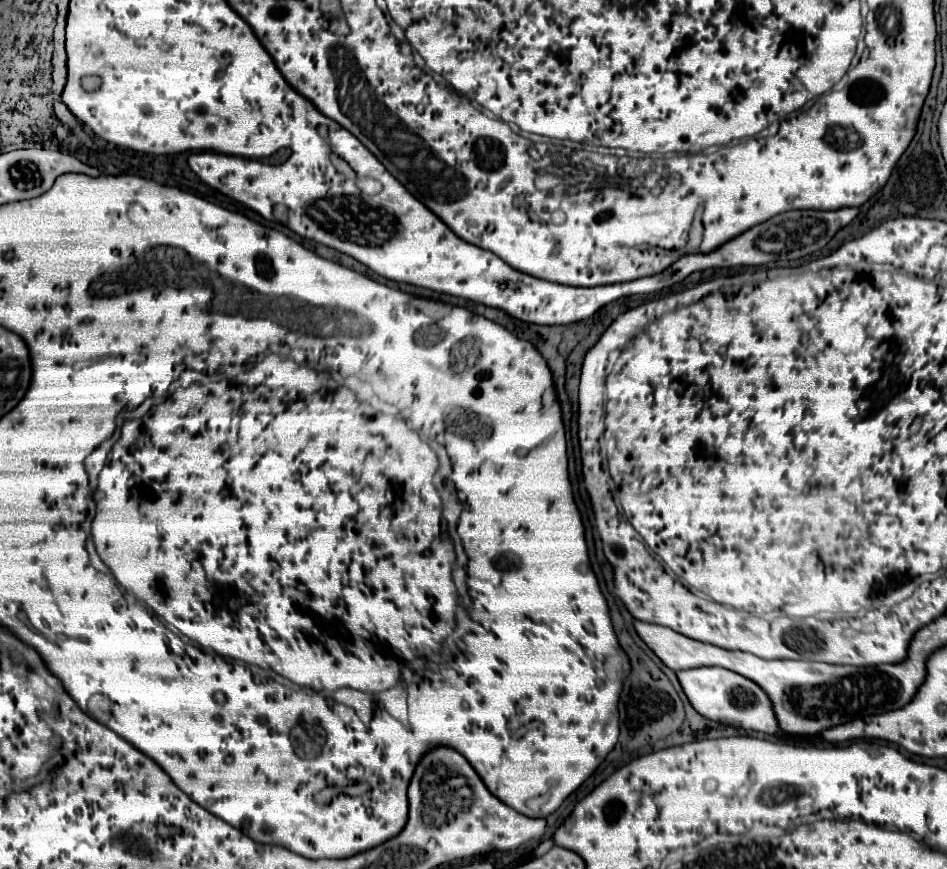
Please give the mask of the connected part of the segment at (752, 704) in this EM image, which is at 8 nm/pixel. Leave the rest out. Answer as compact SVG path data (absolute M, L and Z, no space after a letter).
M692 668L680 670L676 672L676 676L690 704L704 718L764 734L780 732L780 728L776 728L776 718L772 716L772 704L768 704L768 696L764 696L764 692L760 692L760 686L752 684L752 680L736 676L736 672L728 672L724 668Z

